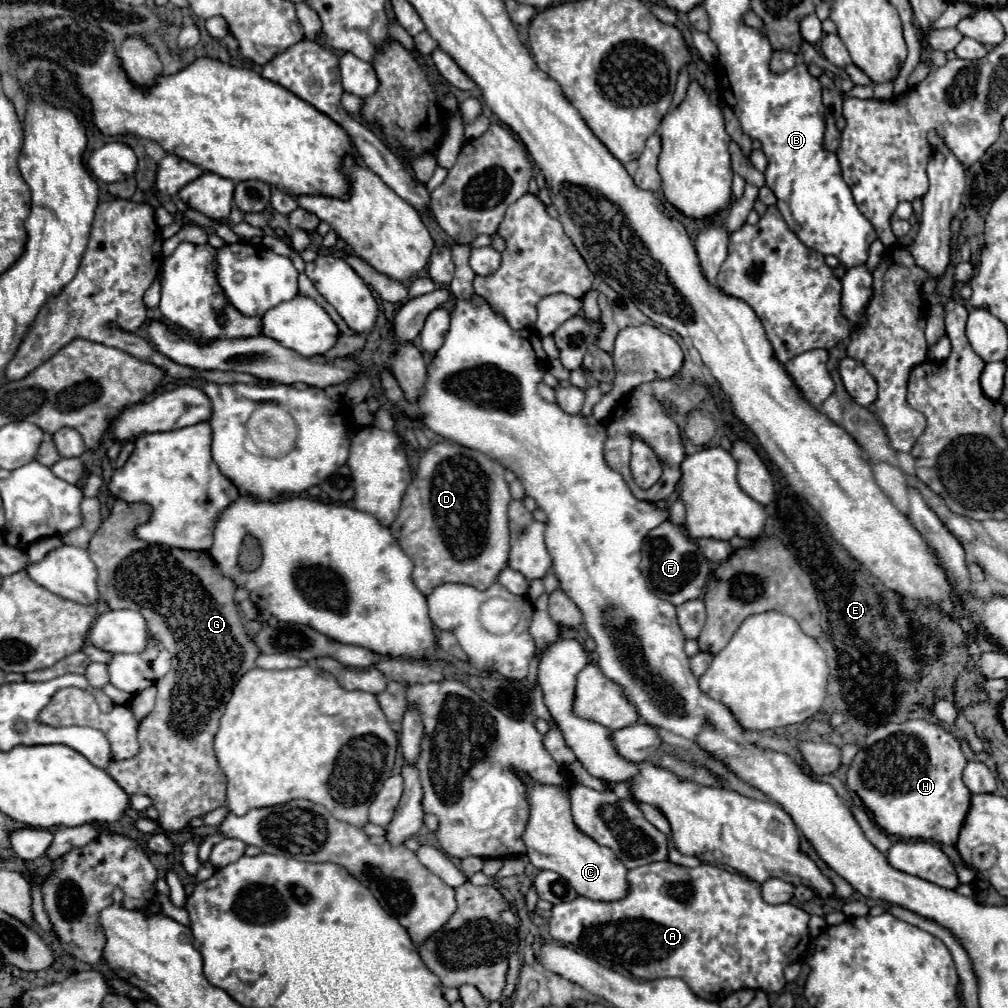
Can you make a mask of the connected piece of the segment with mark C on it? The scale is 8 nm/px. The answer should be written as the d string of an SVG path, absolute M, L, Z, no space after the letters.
M530 779L524 781L528 785L530 801L530 821L524 833L530 863L538 869L548 869L562 875L578 895L592 901L618 901L628 895L628 869L624 867L624 863L620 863L612 849L598 845L594 839L588 839L588 835L576 829L570 815L568 791L552 785L536 785Z

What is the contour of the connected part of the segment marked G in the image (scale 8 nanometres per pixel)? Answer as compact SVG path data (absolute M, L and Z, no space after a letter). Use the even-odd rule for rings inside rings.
M118 499L118 501L114 503L114 509L112 509L110 517L102 521L102 525L98 527L98 531L96 531L94 537L90 539L88 555L90 555L90 559L94 561L96 569L98 569L98 591L100 591L100 599L108 605L108 609L132 609L132 611L138 611L138 613L146 619L150 637L154 637L156 641L160 641L160 643L176 657L176 663L178 663L178 659L180 659L180 663L186 663L186 671L168 671L168 675L162 677L162 679L158 681L158 687L156 687L156 689L158 689L158 695L156 695L158 703L156 703L154 709L140 721L140 727L138 727L138 743L140 743L138 755L132 757L132 759L126 759L126 761L112 761L112 763L108 765L106 771L108 771L108 775L110 775L110 777L112 777L128 795L136 795L136 793L148 795L148 797L152 799L152 805L154 805L156 811L158 811L158 823L160 823L160 827L162 827L164 831L172 833L172 831L184 829L192 817L200 817L200 815L204 815L204 813L208 813L208 811L212 811L212 809L216 809L216 807L222 807L224 801L226 801L226 777L224 777L224 773L220 771L220 765L218 765L218 759L216 759L212 741L214 741L214 735L216 735L216 731L218 731L218 721L220 721L220 717L222 717L222 713L224 713L224 705L226 705L226 701L228 701L230 695L232 695L234 679L238 681L246 671L250 671L250 669L254 667L254 661L256 661L256 657L260 655L260 649L258 649L258 645L254 643L254 639L248 635L248 631L244 629L244 625L242 625L242 621L240 621L240 615L238 615L238 611L236 611L236 603L234 603L234 591L236 591L236 587L232 585L230 579L224 579L224 577L218 573L218 569L216 569L216 565L212 563L210 555L204 553L204 551L184 551L184 549L168 549L168 553L166 553L166 547L150 545L150 543L144 543L144 541L136 539L136 537L132 535L132 529L134 529L134 525L132 525L132 507L136 507L136 505L128 505L128 503L124 503L124 501ZM200 673L202 673L202 687L190 687L192 681L196 681L196 677L200 677Z

